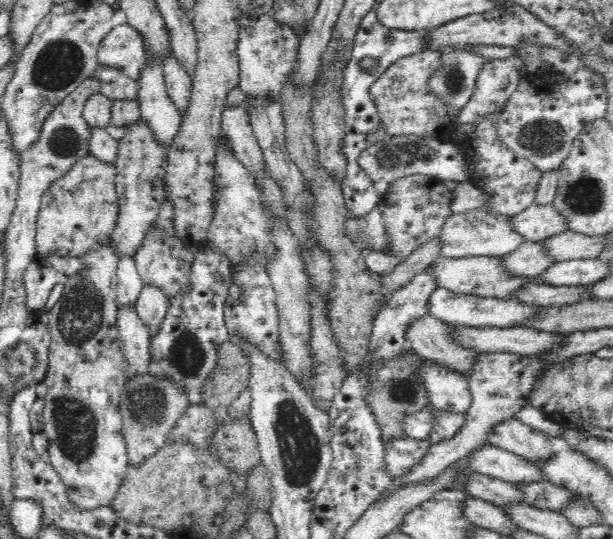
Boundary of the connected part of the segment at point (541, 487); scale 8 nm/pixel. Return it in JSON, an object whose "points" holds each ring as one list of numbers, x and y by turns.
{"points":[[536,481,528,485,519,485,516,487,522,492,525,501,532,507,540,509,549,509,558,512,571,504,570,490,565,487,558,487,549,481]]}

